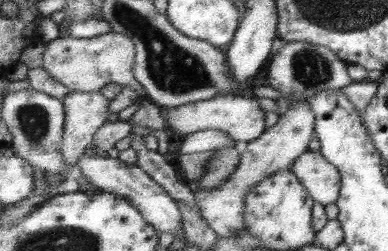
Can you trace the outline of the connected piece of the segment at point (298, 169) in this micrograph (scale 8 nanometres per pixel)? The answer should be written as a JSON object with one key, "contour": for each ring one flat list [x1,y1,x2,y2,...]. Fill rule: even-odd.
{"contour":[[319,152,302,153,289,168,313,201,322,206,337,201,341,189,340,172,333,164,327,163]]}

